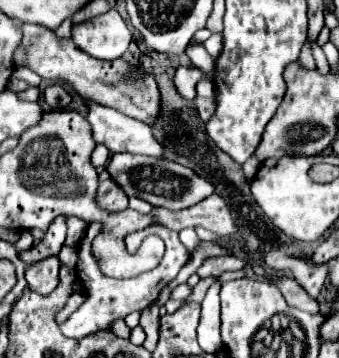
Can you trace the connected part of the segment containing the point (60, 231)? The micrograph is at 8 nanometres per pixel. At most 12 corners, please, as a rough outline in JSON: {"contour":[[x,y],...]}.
{"contour":[[66,216],[50,224],[44,238],[20,254],[26,266],[56,256],[66,238]]}

